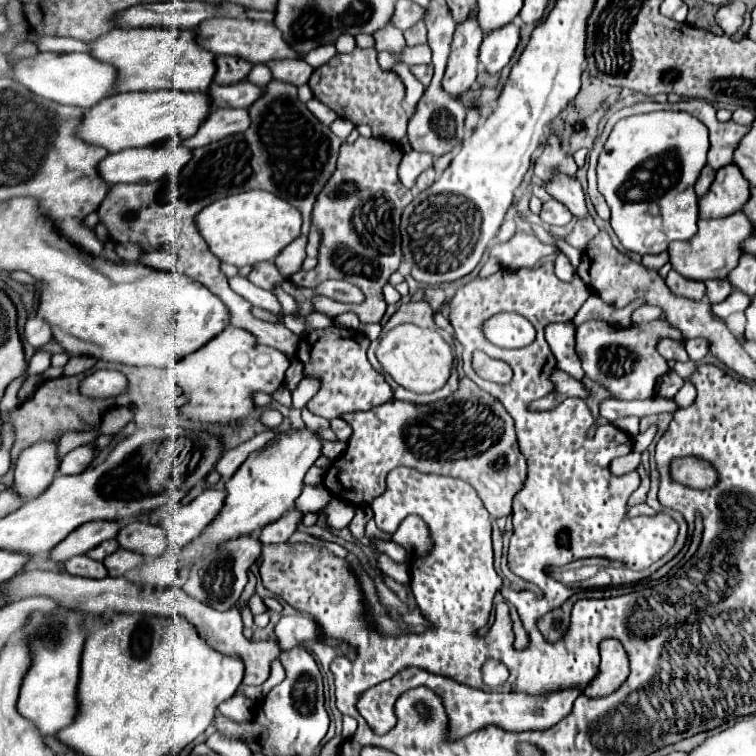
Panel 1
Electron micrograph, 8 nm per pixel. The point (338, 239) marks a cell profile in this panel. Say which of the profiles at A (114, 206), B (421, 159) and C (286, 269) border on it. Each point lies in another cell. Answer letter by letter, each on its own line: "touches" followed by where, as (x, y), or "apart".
A: touches (325, 185)
B: touches (399, 177)
C: touches (294, 274)

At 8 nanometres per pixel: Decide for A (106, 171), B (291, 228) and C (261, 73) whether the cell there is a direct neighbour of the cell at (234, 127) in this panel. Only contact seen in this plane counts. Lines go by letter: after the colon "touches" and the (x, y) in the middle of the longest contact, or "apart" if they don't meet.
A: touches (184, 146)
B: apart
C: apart

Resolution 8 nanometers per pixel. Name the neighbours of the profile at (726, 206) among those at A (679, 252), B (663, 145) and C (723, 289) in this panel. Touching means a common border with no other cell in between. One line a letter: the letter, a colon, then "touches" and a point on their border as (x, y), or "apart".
A: touches (721, 216)
B: touches (698, 207)
C: apart

